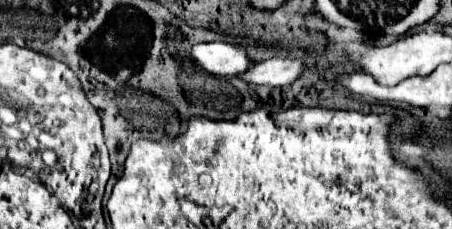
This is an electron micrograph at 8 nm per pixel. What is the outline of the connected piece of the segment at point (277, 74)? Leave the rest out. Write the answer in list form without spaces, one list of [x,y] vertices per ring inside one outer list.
[[[273,57],[263,63],[257,63],[249,73],[243,73],[241,79],[255,85],[291,85],[295,79],[299,79],[305,71],[305,63],[301,59],[291,57]]]

